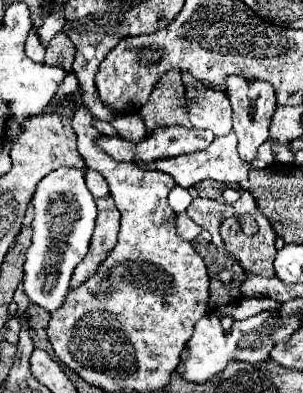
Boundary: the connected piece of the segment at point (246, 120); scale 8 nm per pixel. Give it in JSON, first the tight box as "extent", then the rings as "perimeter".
{"extent":[226,75,278,163],"perimeter":[[[228,75],[226,97],[232,105],[232,123],[234,123],[234,133],[238,137],[238,155],[244,163],[250,163],[256,157],[258,147],[268,139],[268,133],[270,133],[272,115],[278,107],[274,87],[268,81],[246,79],[244,75]]]}

